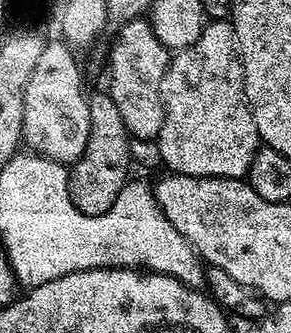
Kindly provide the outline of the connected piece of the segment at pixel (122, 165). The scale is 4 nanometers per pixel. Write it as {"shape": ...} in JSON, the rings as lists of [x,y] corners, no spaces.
{"shape":[[[100,91],[87,96],[90,111],[89,140],[80,159],[71,164],[68,177],[72,203],[87,215],[101,215],[110,209],[110,205],[114,205],[118,193],[129,182],[128,166],[132,163],[134,146],[126,129],[126,121],[122,121],[122,113],[118,113],[118,105],[114,105],[111,95]]]}

